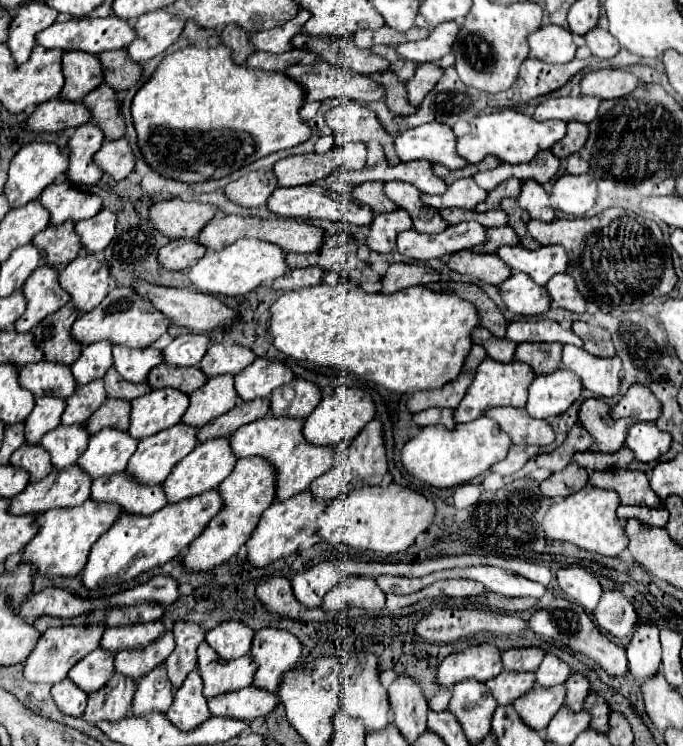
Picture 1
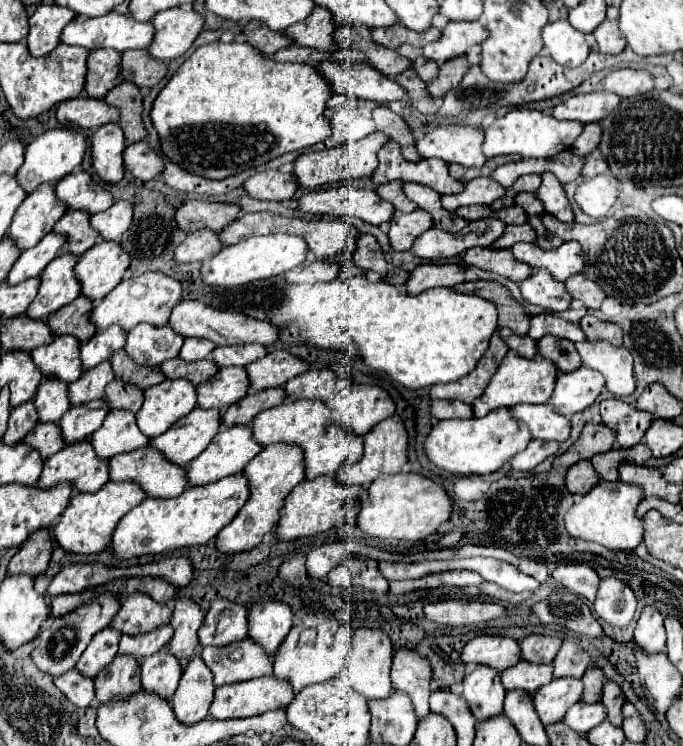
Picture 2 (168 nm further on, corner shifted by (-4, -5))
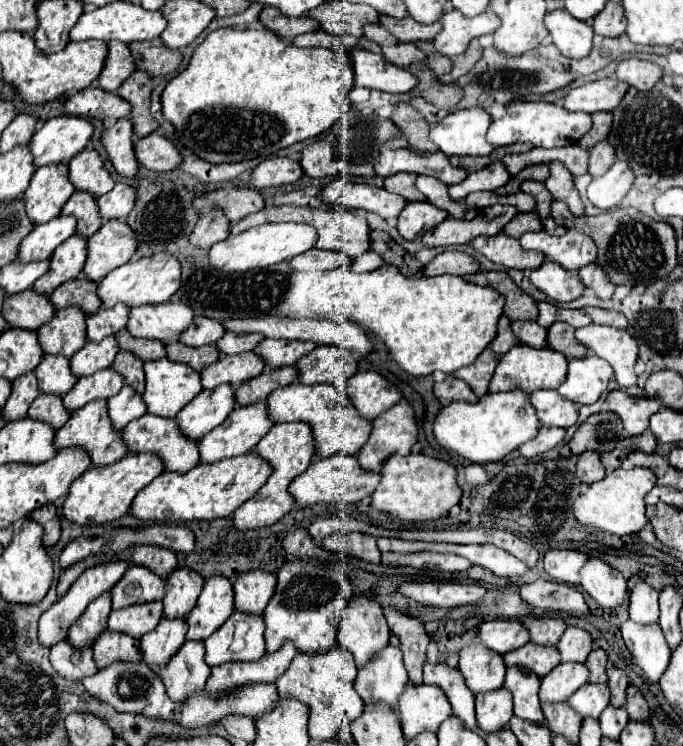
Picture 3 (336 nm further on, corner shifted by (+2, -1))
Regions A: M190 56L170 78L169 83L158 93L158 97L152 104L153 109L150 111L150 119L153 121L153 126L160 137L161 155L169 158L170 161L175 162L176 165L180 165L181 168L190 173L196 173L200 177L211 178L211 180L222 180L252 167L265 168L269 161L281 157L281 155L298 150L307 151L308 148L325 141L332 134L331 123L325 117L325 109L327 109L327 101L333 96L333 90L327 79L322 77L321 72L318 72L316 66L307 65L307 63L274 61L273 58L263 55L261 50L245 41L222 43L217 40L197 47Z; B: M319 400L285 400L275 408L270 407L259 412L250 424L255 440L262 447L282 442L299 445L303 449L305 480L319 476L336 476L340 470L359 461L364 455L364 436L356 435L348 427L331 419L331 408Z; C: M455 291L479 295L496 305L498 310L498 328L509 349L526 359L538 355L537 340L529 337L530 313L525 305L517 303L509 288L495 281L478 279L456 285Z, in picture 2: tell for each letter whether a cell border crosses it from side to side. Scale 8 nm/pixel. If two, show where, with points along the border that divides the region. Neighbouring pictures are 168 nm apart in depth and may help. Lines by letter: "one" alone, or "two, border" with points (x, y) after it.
A: one
B: one
C: two, border (499, 329), (506, 326), (519, 334), (527, 334)

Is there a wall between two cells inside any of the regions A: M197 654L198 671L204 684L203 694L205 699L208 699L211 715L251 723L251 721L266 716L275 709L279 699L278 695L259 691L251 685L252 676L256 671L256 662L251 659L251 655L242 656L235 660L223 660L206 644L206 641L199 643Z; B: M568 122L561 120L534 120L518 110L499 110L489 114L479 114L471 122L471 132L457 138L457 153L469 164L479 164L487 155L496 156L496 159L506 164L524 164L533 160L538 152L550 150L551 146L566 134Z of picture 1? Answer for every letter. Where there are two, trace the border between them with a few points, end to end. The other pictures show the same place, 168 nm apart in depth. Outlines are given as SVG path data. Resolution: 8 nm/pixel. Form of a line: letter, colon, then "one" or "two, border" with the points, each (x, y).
A: two, border (250, 685), (229, 691), (208, 699)
B: one

